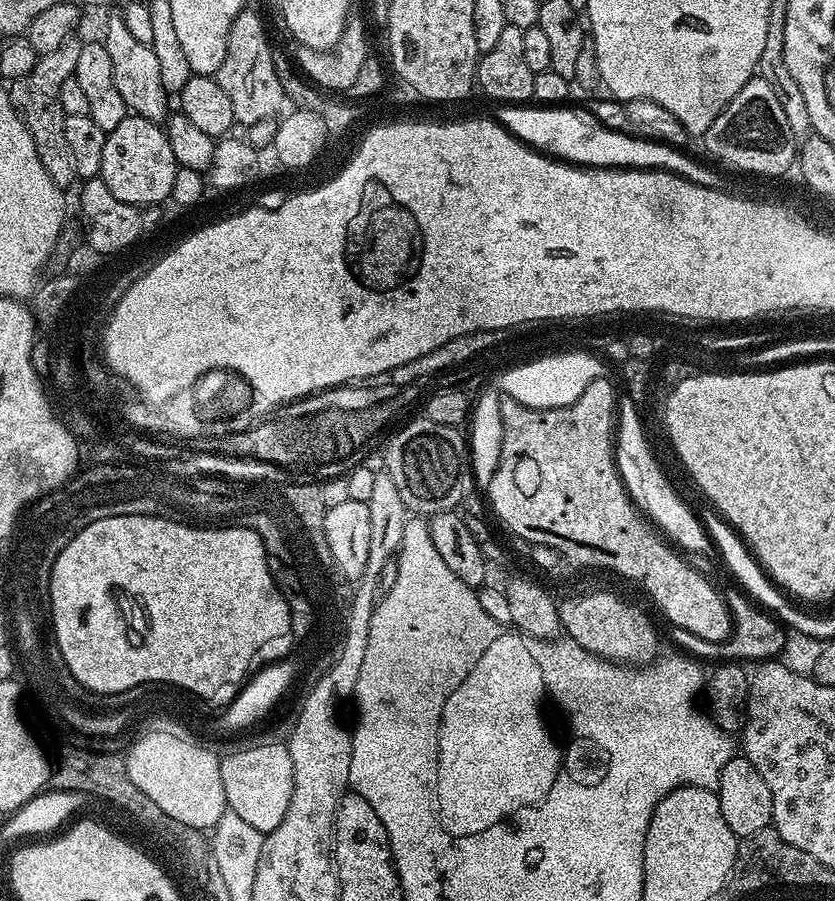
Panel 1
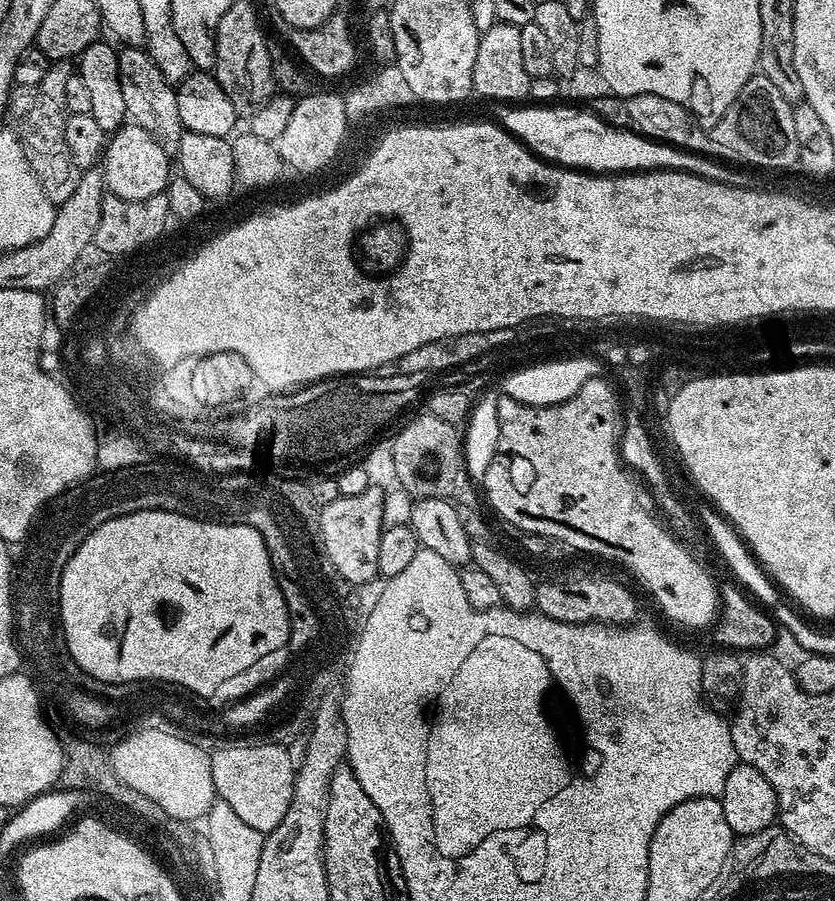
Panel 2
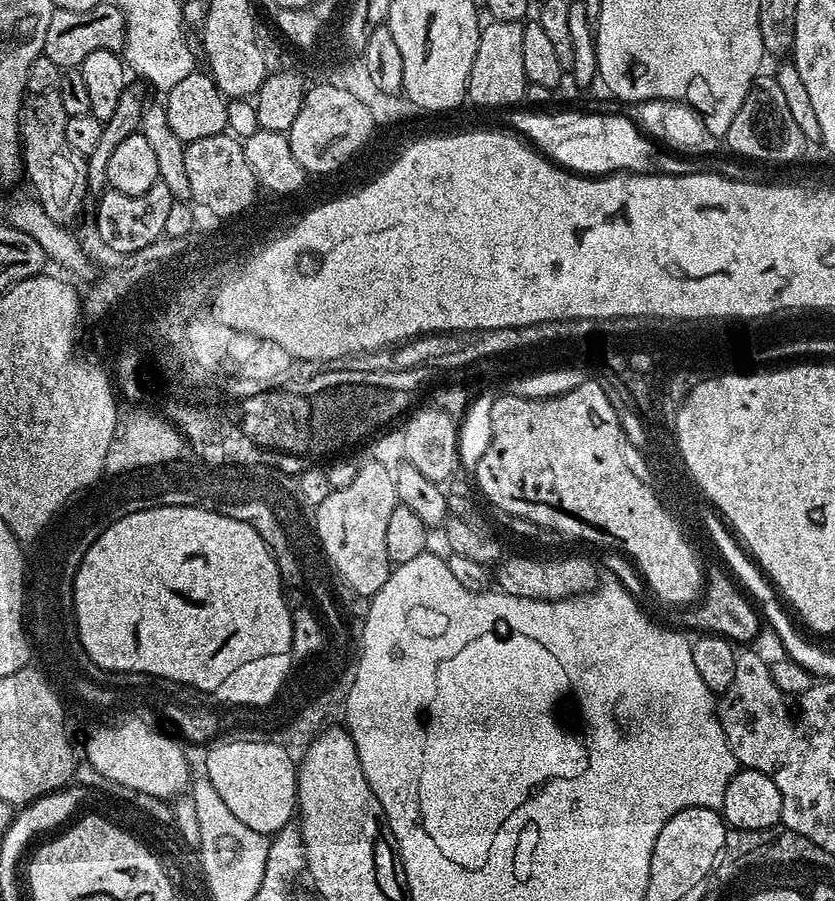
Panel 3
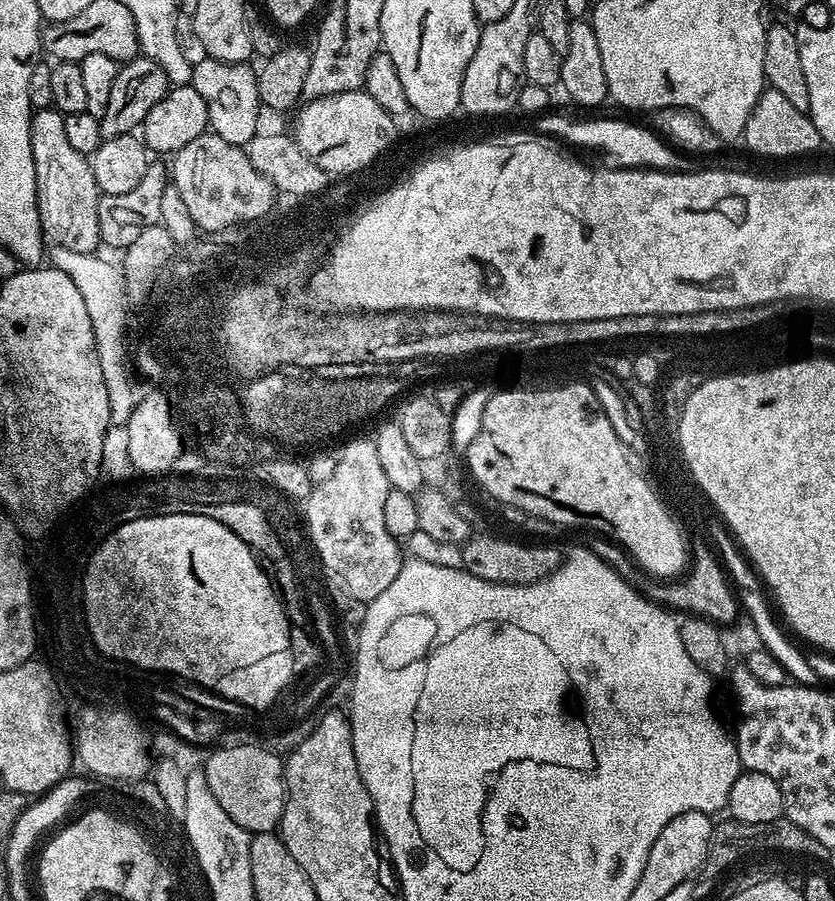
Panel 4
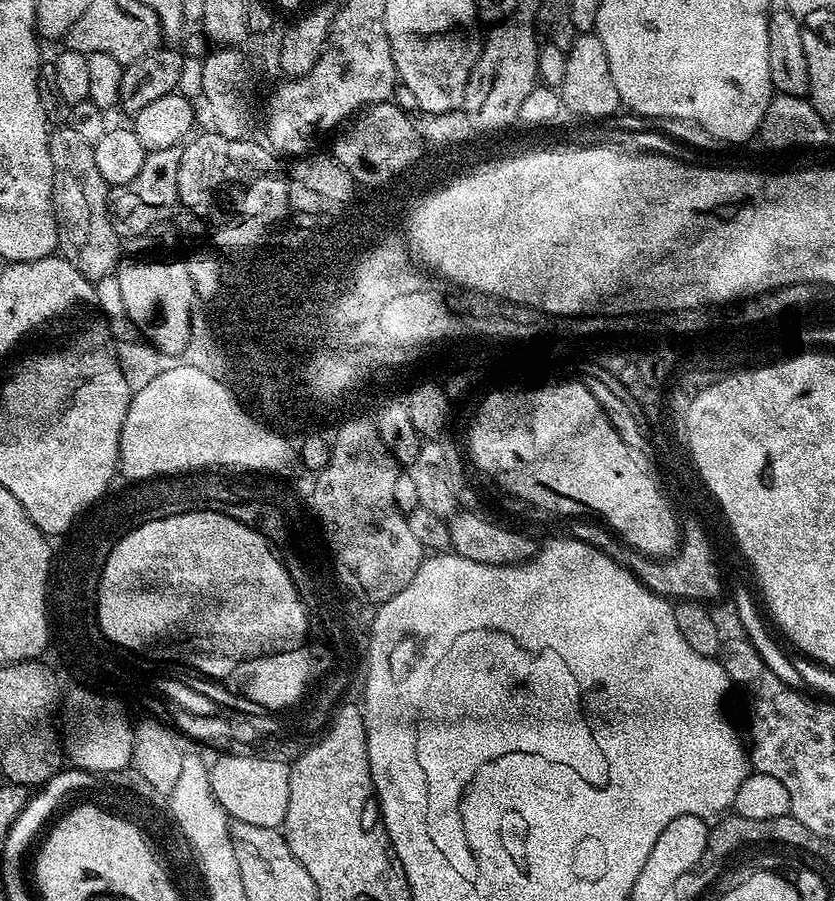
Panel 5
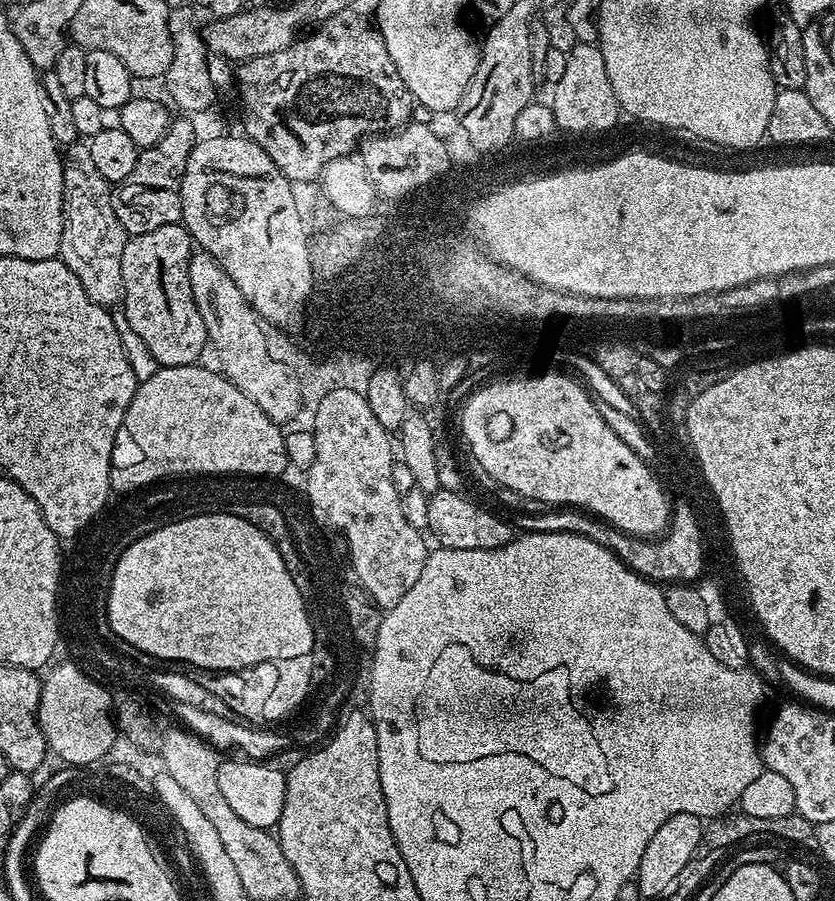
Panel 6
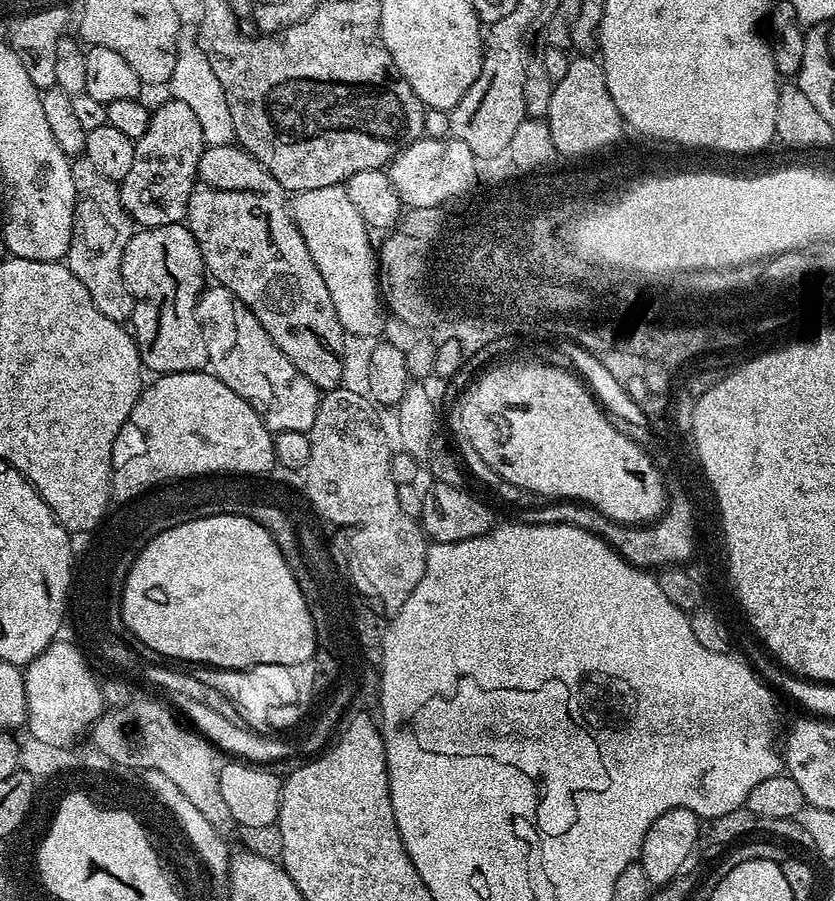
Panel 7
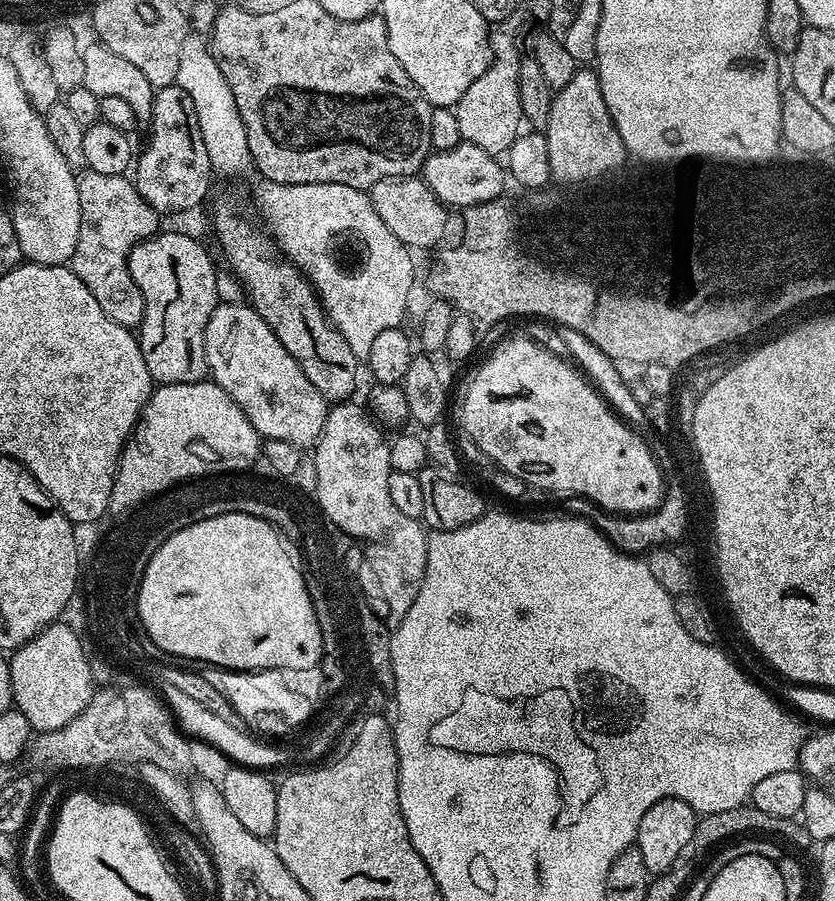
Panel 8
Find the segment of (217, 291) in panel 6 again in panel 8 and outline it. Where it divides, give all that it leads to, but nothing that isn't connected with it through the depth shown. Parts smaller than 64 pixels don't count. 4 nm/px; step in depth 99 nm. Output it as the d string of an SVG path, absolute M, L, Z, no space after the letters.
M222 302L216 306L206 324L204 353L211 379L233 398L263 439L290 442L301 450L315 445L328 417L329 403L251 305Z

